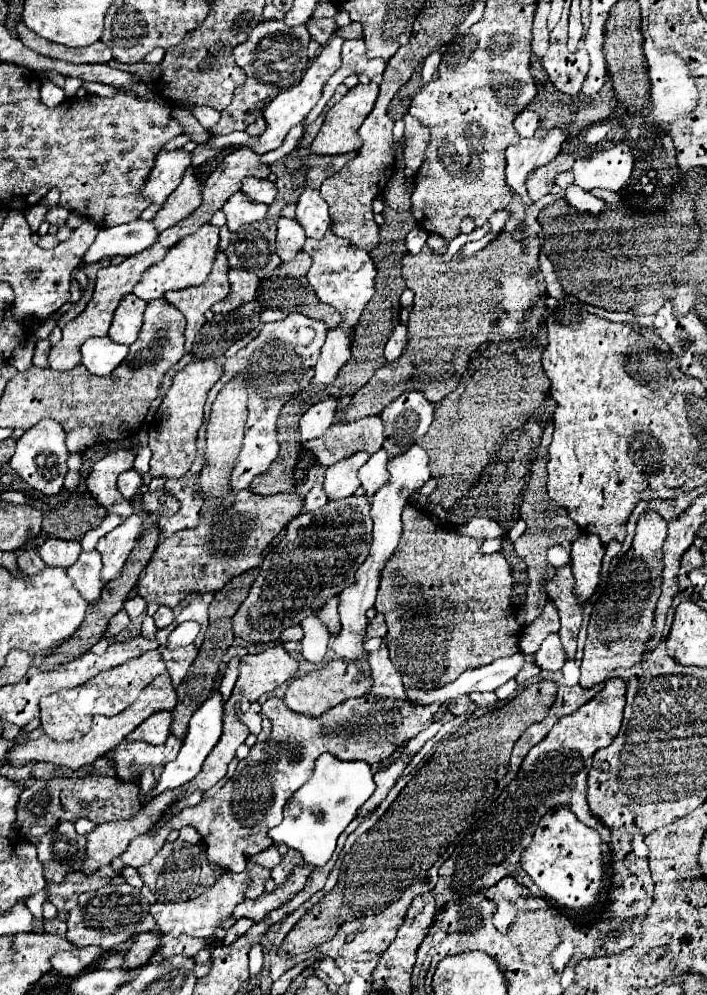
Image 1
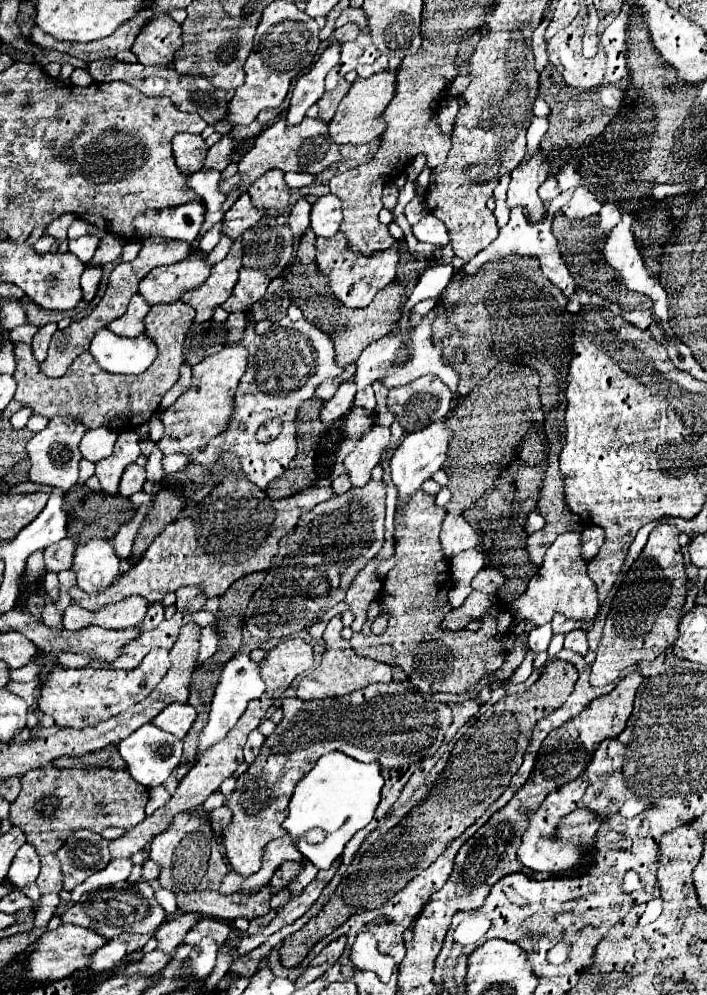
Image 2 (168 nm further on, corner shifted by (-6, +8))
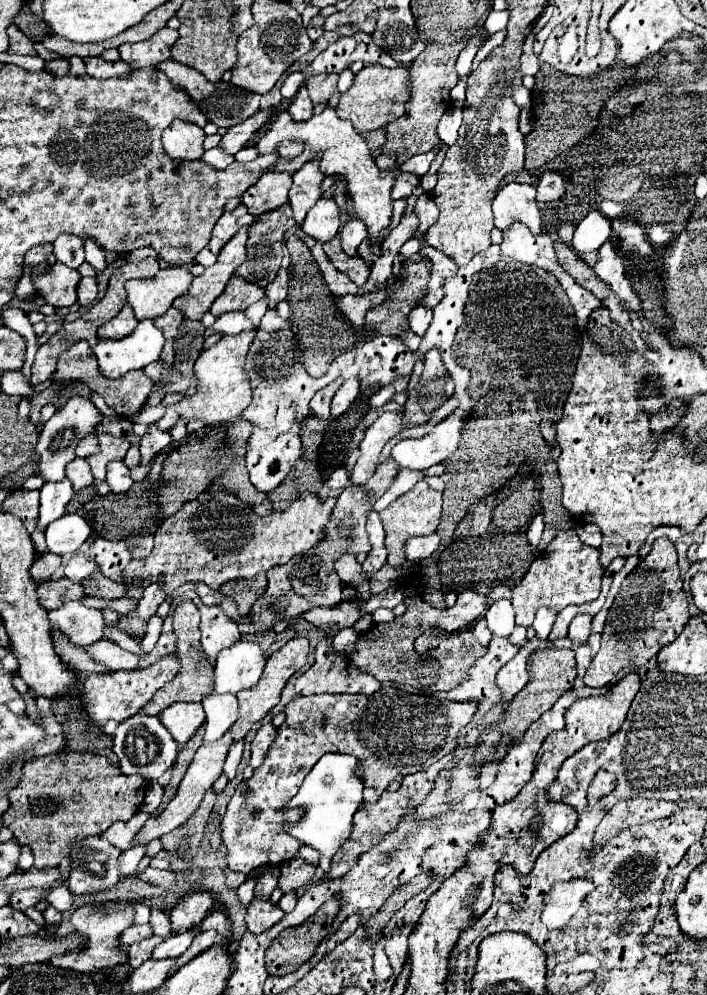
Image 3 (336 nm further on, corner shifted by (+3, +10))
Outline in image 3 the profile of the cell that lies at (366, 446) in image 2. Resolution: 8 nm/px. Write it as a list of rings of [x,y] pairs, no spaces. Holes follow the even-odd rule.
[[[383,413],[371,427],[365,429],[365,437],[359,443],[359,459],[351,471],[351,483],[361,485],[369,479],[369,475],[373,475],[373,469],[377,469],[379,463],[381,449],[391,437],[401,431],[401,425],[401,413]]]

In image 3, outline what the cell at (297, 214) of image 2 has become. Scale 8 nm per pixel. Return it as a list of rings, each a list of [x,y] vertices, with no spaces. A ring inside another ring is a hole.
[[[317,161],[305,163],[297,173],[293,173],[293,187],[289,191],[289,203],[293,209],[293,219],[297,225],[303,223],[307,211],[321,197],[321,181],[325,175],[319,171]]]

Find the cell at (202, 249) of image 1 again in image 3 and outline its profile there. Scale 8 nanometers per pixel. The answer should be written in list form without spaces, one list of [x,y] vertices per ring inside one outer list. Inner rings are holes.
[[[185,265],[159,269],[155,277],[149,279],[131,279],[127,289],[127,303],[133,307],[137,319],[153,319],[163,315],[171,303],[181,297],[189,285],[193,283],[193,275]]]

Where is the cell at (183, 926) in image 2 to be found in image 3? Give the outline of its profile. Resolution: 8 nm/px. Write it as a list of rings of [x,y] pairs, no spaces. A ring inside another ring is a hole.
[[[197,891],[187,897],[183,897],[171,911],[171,933],[183,933],[193,927],[199,927],[199,923],[207,917],[209,909],[213,907],[215,899],[207,891]]]

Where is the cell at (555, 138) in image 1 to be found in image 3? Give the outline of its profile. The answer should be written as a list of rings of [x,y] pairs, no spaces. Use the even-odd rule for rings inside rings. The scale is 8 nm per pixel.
[[[507,185],[493,201],[495,227],[505,229],[513,221],[525,223],[535,235],[541,233],[541,213],[535,201],[533,185]]]

